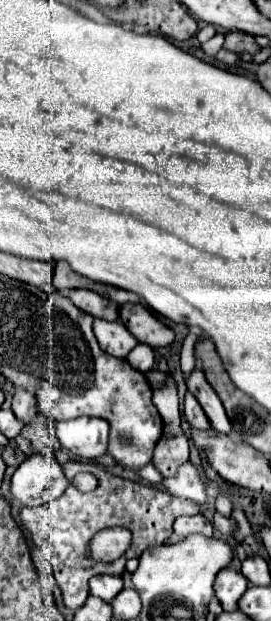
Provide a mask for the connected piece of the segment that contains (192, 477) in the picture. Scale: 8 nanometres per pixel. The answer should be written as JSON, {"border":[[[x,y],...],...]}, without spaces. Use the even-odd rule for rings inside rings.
{"border":[[[185,463],[179,469],[179,479],[165,479],[163,485],[167,487],[169,493],[191,499],[199,505],[205,505],[205,483],[201,481],[197,469],[191,463]]]}

